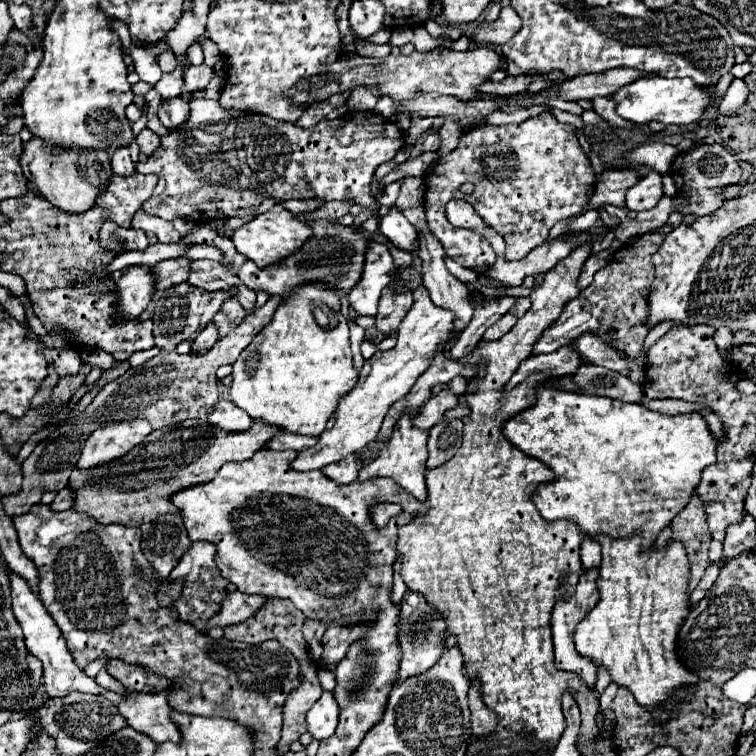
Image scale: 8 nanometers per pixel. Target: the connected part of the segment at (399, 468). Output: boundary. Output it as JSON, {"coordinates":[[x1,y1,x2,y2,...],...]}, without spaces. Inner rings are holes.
{"coordinates":[[404,414,392,432,390,442,384,446,384,450,374,458,374,462,366,464,364,468,360,468,358,479,373,478,373,476,390,476,398,486,402,486,410,496,414,496,418,502,426,502,426,458,428,458,428,450,426,450,426,438,428,434,424,430,418,430,410,424,410,414]]}

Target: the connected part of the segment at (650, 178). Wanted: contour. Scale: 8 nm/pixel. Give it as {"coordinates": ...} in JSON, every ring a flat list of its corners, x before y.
{"coordinates":[[650,170,644,178,638,180,628,192,626,192,626,206,630,210,650,210,656,206,656,202,662,196,662,174]]}

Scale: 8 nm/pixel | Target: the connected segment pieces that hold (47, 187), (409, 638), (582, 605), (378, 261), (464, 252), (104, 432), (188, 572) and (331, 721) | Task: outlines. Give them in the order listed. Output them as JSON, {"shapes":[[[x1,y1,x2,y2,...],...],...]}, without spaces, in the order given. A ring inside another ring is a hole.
{"shapes":[[[36,136,24,146,20,158,24,176,36,184,38,192,56,208,64,212,86,212,96,204,96,198,102,196,110,182,110,156,98,150,70,150,52,154,50,148,42,148,42,140]],[[408,590,406,596,400,602,400,614,398,614,398,646,402,650,402,660,400,660,400,670,396,682,402,682,410,676,418,676,426,670,430,670,446,652,444,640,448,636,446,632,446,620,434,606,420,594]],[[590,570,590,572,584,572,578,580,578,586,576,586,576,592,568,598,568,600,562,600,558,598,558,604,552,612,552,638,554,638,554,656,556,656,556,668,562,668,562,670,570,670,574,674,578,674,588,688,594,688,594,682,596,682,596,674,598,674,598,666,580,656,576,646,574,646,574,630,578,626,578,622,588,614,588,610,592,610,598,602,598,588,596,588,596,578,598,578,598,570]],[[370,240,370,248,366,252,366,268,364,276,358,282,358,288,350,292,350,308,362,316,374,316,382,290,392,282,394,262,386,244,378,244]],[[542,112,516,126,484,124,464,132,458,148,442,156,424,182,424,210,430,232,454,262,474,268,482,264,492,266,496,252,480,234,448,222,444,206,450,200,462,198,472,204,482,220,504,236,506,260,520,260,548,238,550,228,558,220,580,214,588,206,596,180,590,160,578,144,576,128,558,122,550,112],[466,182,474,184,472,194,460,192,460,186]],[[124,420,100,426,86,438,78,468,92,468,124,456,150,432,152,428,148,420]],[[194,542,190,546,190,552,186,552,186,556,182,556,180,564,172,570,170,578,176,580,178,576,184,576,184,588,182,588,182,594,180,598,174,602,174,607,178,612,179,620,184,622,190,622,194,624,198,630,202,630,208,620,218,612,220,608,220,602,224,600,226,596,226,586,228,586,228,580,224,580,214,564,214,544,210,542]],[[322,692,318,702,308,710,308,718,306,718,308,732,316,740,330,738,334,734,336,724,338,724,338,714,340,714,340,708,336,704,334,694,332,692]]]}

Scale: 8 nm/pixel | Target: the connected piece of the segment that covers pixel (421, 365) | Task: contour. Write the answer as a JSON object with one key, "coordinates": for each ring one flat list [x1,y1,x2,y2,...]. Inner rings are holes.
{"coordinates":[[418,286,412,292,412,296,414,296,414,304,406,314,406,318,402,320,402,328,396,334,396,340,398,340,396,346,386,352,378,350,372,358,364,362,356,386,344,396,340,396,338,400,338,406,334,412,334,426,330,430,324,430,312,448,298,452,298,456,290,462,294,470,298,472,318,470,326,464,342,460,344,456,356,454,364,450,370,442,374,442,388,408,404,394,410,392,416,378,430,366,434,352,438,348,444,348,444,344,450,338,458,336,458,334,452,334,454,316,448,310,434,306,424,286]]}

